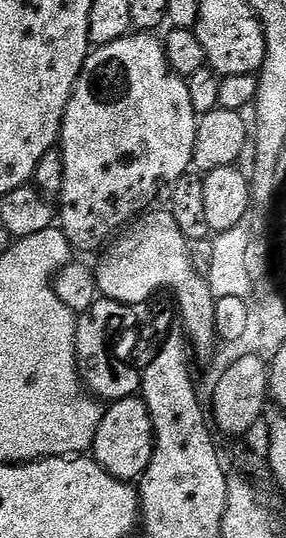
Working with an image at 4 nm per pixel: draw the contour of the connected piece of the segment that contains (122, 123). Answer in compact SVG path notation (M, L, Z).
M131 31L116 43L97 46L74 80L74 90L62 116L64 183L56 198L56 217L71 250L101 250L119 230L155 204L162 188L163 192L191 168L199 114L192 107L185 80L171 69L163 42L154 37L157 36L150 31Z

